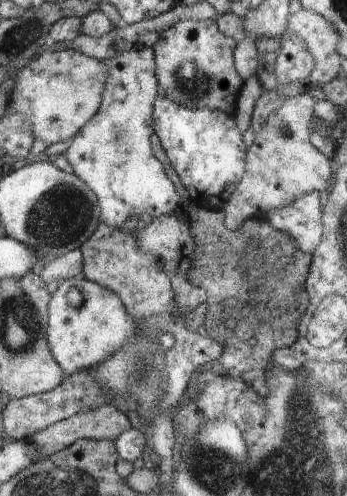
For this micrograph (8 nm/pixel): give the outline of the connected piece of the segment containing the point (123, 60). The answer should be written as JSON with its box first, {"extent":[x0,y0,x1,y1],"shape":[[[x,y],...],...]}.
{"extent":[62,44,180,229],"shape":[[[137,44],[123,54],[103,60],[107,65],[108,78],[104,87],[102,106],[98,114],[85,126],[70,146],[62,153],[72,166],[74,175],[87,184],[88,189],[96,195],[99,211],[98,223],[121,229],[128,218],[133,215],[150,215],[152,218],[175,216],[180,208],[180,197],[164,173],[162,163],[154,157],[150,149],[150,137],[154,133],[154,108],[158,95],[161,94],[155,77],[155,59],[152,48]]]}

